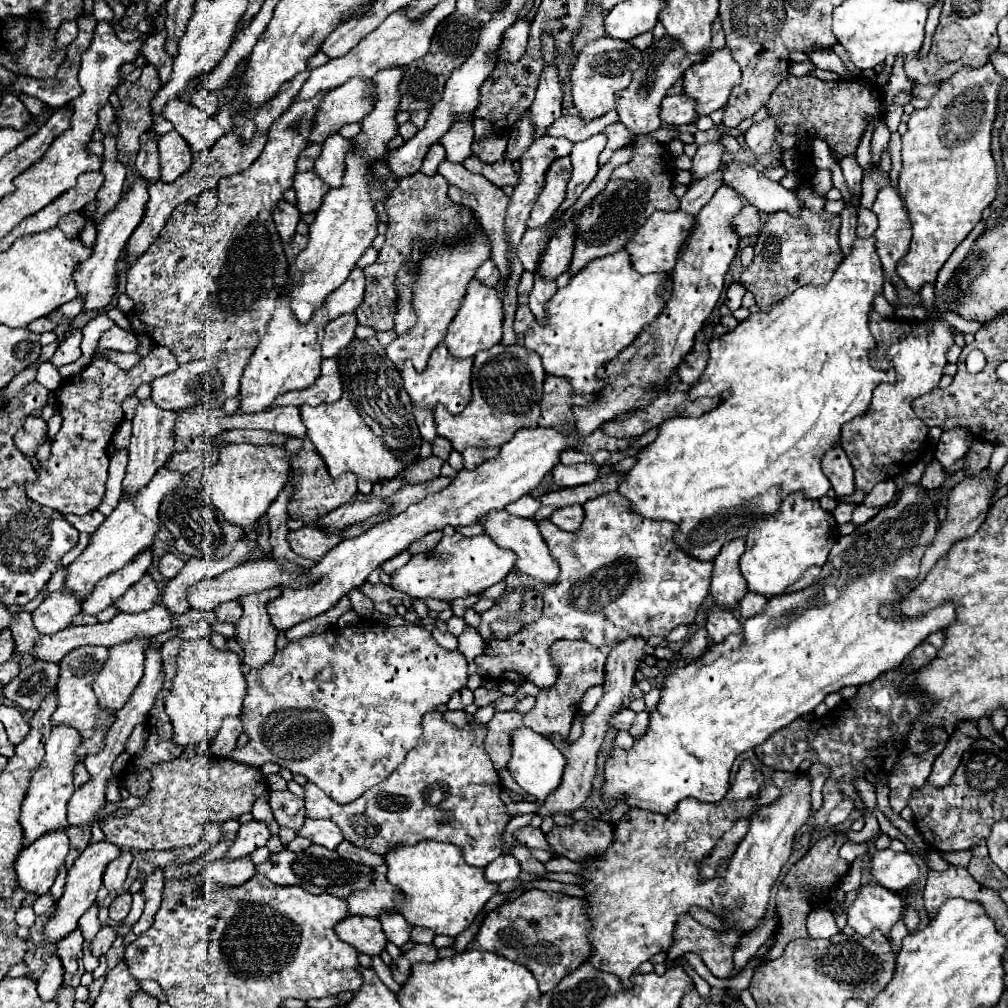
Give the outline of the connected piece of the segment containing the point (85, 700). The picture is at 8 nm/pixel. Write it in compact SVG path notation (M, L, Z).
M84 645L84 647L78 647L76 651L70 651L60 661L60 681L58 681L58 689L56 689L58 707L52 713L52 725L54 727L58 727L58 725L74 727L80 733L80 745L76 749L78 761L84 761L88 755L94 755L104 747L104 737L116 719L115 714L98 705L98 699L92 691L96 669L100 669L104 665L106 657L108 657L108 647Z

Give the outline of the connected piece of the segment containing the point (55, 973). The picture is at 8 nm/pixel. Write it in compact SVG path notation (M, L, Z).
M54 953L50 959L48 959L48 967L46 971L40 975L38 979L38 995L42 1001L52 1001L56 991L60 989L62 981L64 981L64 969L62 969L62 963L60 963L60 957Z

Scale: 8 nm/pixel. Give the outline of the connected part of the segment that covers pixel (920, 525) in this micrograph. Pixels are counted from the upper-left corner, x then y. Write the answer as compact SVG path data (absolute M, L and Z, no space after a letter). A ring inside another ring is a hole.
M902 475L894 481L900 487L898 503L890 509L882 509L852 535L840 537L834 543L828 561L822 565L818 583L812 583L798 593L770 597L766 609L742 625L742 633L728 635L720 643L708 643L698 661L682 665L666 677L660 701L656 709L650 711L646 733L634 741L632 749L620 749L614 745L610 757L606 759L604 787L600 793L602 799L624 799L632 807L658 813L674 811L678 801L686 797L694 797L702 803L718 803L730 789L730 767L740 753L762 745L778 729L790 725L800 715L814 711L826 695L848 685L860 687L872 683L878 675L898 667L904 657L932 631L944 629L952 623L952 603L940 605L920 619L906 619L896 611L902 601L896 591L896 579L914 579L918 575L920 559L928 549L928 543L934 539L938 517L932 493L924 491L920 485L906 485ZM826 585L838 589L838 599L832 603L824 603L822 589ZM882 605L894 611L894 619L882 619L878 615Z

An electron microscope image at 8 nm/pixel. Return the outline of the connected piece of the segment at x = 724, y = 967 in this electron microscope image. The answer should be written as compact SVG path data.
M688 913L680 915L676 921L674 941L668 949L667 956L676 961L684 953L696 953L712 975L728 979L732 975L732 953L740 939L740 931L730 931L720 939L720 933L700 925Z

